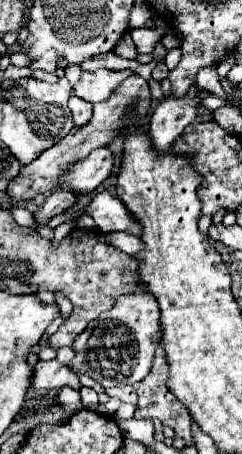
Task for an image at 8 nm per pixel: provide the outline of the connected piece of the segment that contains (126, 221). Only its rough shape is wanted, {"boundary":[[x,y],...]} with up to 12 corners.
{"boundary":[[108,191],[94,195],[84,215],[102,233],[132,231],[138,221]]}

